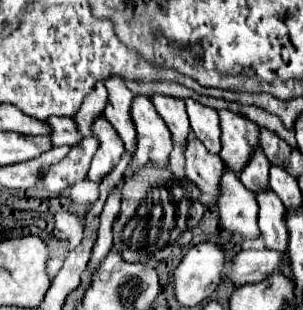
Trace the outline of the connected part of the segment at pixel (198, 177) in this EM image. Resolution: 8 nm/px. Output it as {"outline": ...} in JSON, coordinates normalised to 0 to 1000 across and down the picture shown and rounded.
{"outline":[[[630,432],[604,484],[617,516],[617,581],[630,581],[663,626],[696,626],[716,652],[723,632],[723,574],[736,568],[736,523],[716,497],[683,490],[670,465]]]}

